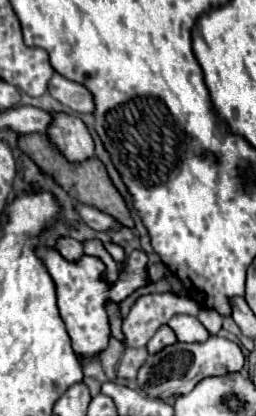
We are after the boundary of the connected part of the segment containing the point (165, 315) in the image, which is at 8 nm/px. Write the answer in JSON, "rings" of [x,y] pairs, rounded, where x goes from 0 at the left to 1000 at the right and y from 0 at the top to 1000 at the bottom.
{"rings":[[[570,707],[531,721],[500,764],[477,779],[477,798],[492,808],[484,832],[570,832],[617,784],[648,779],[680,755],[773,760],[773,750],[781,736],[750,716],[688,707]]]}

